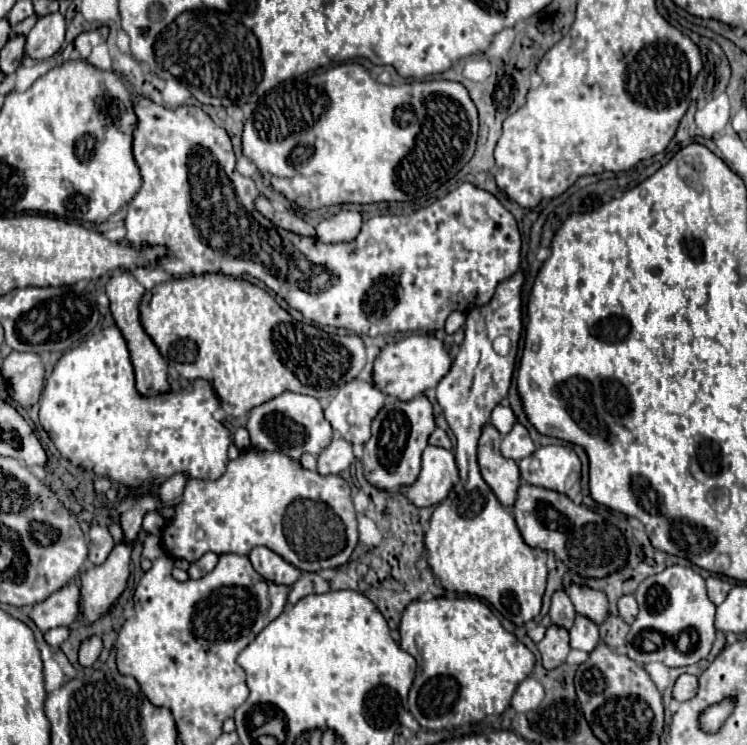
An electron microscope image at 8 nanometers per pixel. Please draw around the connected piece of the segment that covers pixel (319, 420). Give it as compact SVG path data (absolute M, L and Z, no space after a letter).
M284 392L272 400L256 406L250 412L246 430L250 432L254 450L280 452L294 460L298 460L304 452L314 454L314 456L320 454L332 440L332 426L324 418L320 402L316 398L304 396L304 394L294 394L294 392Z

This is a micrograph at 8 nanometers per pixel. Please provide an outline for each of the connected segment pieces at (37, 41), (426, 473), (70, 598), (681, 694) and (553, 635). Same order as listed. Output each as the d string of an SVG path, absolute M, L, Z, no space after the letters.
M60 12L38 18L36 26L26 36L26 56L44 60L54 56L64 42L66 22Z
M428 446L422 454L420 476L404 494L418 508L428 508L440 504L458 482L460 476L454 454L438 446Z
M70 582L52 596L48 596L44 602L34 604L28 610L28 616L42 632L48 632L50 628L70 626L78 612L78 586Z
M682 674L674 684L674 698L676 702L692 700L698 694L698 678L690 674Z
M550 626L546 630L544 640L538 644L538 650L542 654L542 664L546 670L554 670L560 664L564 664L568 652L570 652L570 644L568 644L568 630L558 628L558 626Z

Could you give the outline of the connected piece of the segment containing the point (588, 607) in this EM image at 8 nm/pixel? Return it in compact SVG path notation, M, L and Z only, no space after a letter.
M572 584L566 592L572 598L572 604L574 604L574 608L580 616L592 620L598 626L602 626L606 622L606 618L608 618L608 598L606 598L604 592L592 590L592 588L586 588L586 586L576 586L576 584Z

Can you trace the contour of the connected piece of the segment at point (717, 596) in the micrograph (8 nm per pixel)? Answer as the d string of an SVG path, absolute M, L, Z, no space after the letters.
M710 576L708 580L706 580L706 588L708 588L708 596L710 596L710 600L716 604L716 606L720 606L724 600L726 600L726 596L728 596L728 592L730 592L730 582L726 582L726 580L722 580L722 578L718 578L718 576Z

